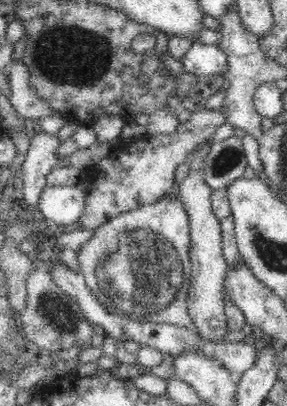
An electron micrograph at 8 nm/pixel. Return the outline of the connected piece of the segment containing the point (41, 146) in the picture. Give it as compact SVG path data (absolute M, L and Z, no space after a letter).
M41 131L36 133L29 143L29 151L22 165L22 199L20 204L26 204L32 216L41 218L41 222L45 222L44 217L38 211L38 201L40 195L46 187L46 175L54 168L63 167L63 159L58 154L59 143L56 136Z

